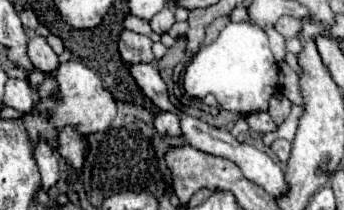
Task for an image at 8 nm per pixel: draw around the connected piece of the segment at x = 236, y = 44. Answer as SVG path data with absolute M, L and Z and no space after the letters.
M229 22L213 44L203 46L193 56L185 70L183 84L187 96L203 100L207 94L213 94L229 112L243 116L267 112L269 100L279 86L279 68L277 62L273 62L267 34L249 22Z

